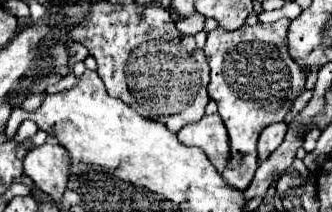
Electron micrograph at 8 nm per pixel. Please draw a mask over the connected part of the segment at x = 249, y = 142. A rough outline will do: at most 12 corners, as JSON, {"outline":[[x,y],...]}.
{"outline":[[290,19],[218,27],[208,93],[232,143],[222,177],[240,191],[262,127],[306,85]]}

